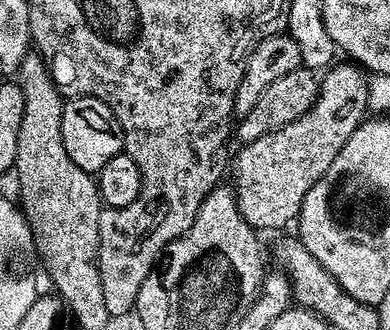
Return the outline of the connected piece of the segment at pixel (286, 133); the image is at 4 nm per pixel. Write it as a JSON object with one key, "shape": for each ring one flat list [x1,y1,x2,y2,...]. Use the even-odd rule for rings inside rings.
{"shape":[[348,61,343,62,337,62,323,72,320,92,314,105,305,115,298,117,298,121,266,133,253,143,245,143,239,148,241,151,236,155,236,183,234,182,236,204,242,217,251,227,264,232,272,231,275,227,284,227,288,222,289,226,299,216,302,197,306,197,310,185,314,185,314,181,321,179,326,169,334,165,334,157,338,157,342,145,350,141,350,133,354,133,354,129,358,129,358,125,364,122,369,114,369,76,359,66]]}

